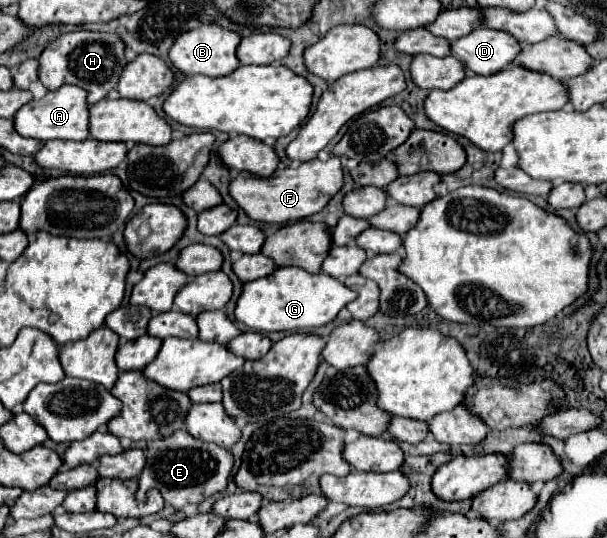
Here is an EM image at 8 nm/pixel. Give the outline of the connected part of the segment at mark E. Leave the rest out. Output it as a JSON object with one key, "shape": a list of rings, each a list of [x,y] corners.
{"shape":[[[179,429],[169,437],[147,443],[145,467],[137,479],[139,489],[135,497],[139,501],[145,501],[147,497],[145,493],[149,489],[157,489],[163,495],[165,503],[177,511],[183,509],[187,503],[199,505],[205,497],[211,497],[227,487],[227,477],[231,473],[231,467],[233,467],[231,451],[215,443],[203,443],[199,439],[193,439],[185,429]]]}

